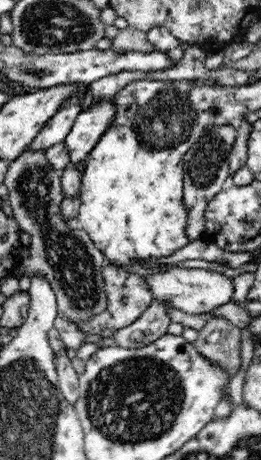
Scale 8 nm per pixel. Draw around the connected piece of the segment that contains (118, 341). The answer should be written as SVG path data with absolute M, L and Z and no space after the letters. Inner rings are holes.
M153 300L150 307L133 324L120 328L113 334L113 340L118 347L142 348L153 343L164 334L172 323L168 304Z

